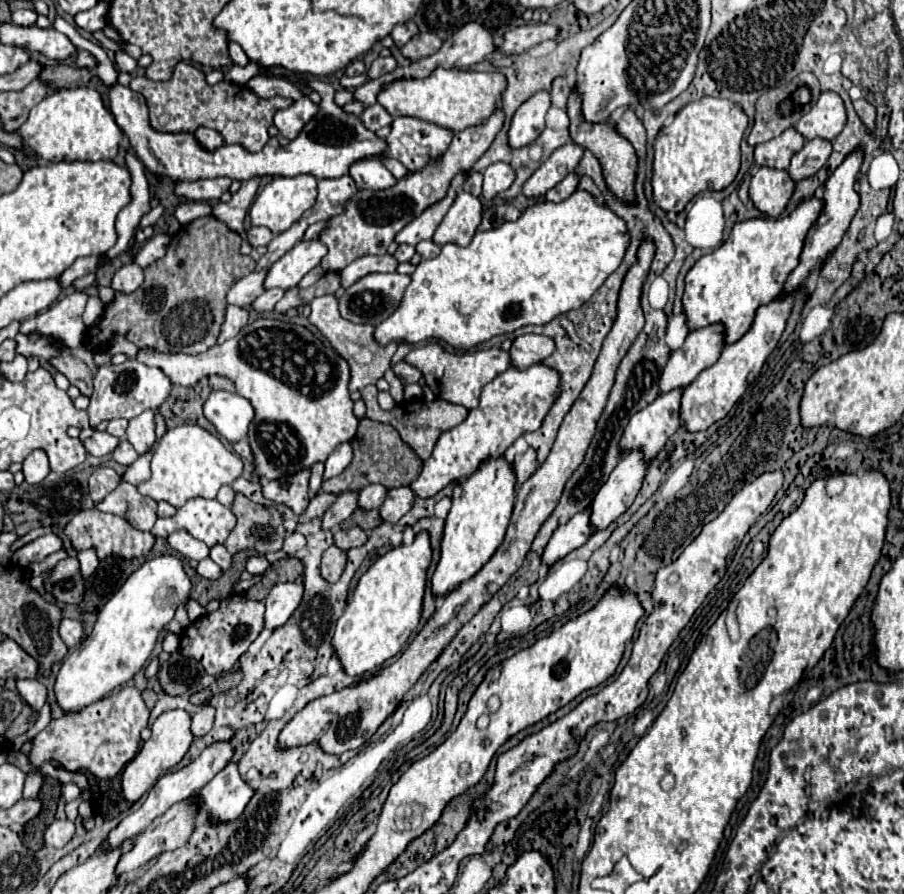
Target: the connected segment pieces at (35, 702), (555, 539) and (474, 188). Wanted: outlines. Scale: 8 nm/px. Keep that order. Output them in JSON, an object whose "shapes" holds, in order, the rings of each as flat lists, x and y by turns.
{"shapes":[[[29,678,27,680,17,680,17,690,19,690,21,698,29,706,33,706,35,710,41,710,43,708,43,704,47,700,47,688,45,688,45,684,41,684,35,678,31,678,31,680]],[[585,508,585,510,577,512,567,524,559,526,543,552,543,558,541,558,543,564,551,566,557,560,565,558,571,550,583,546,589,540,589,536,593,534,589,518,591,518,591,508]],[[471,173,464,183,464,190,473,194,476,197,480,197,482,194,483,176,481,173]]]}

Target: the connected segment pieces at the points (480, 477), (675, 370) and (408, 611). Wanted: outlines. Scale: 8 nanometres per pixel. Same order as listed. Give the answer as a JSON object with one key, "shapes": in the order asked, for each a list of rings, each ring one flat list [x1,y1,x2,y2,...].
{"shapes":[[[505,456,483,460,479,470,455,486,453,506,445,520,441,540,441,558,431,580,435,596,445,596,461,582,475,576,501,546,515,506,515,486,515,470,513,464,505,460]],[[719,322,699,330,691,330,685,338,685,344,669,356,659,382,661,392,689,386,705,368,717,362,723,348,723,326,719,326]],[[429,532,415,534,413,544,397,546,377,558,359,578,355,592,347,600,343,616,337,620,333,648,349,676,361,676,393,658,417,628,423,612,427,568,431,564]]]}

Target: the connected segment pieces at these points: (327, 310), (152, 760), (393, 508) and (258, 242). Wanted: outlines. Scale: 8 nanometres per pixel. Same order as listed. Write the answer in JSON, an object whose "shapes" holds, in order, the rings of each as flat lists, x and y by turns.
{"shapes":[[[333,294,315,298,311,302,311,314,309,322,331,342,331,346,337,350,341,358,347,360,351,368,351,380,349,380,349,390,363,390,369,384,375,384,379,378,383,378,385,370,391,366,391,356,397,350,397,342,391,342,387,346,379,346,373,338,373,326,371,324,353,324,349,320,343,320,337,308,337,298]],[[169,710,169,712,163,712,155,720,155,724,151,726,151,738,141,746,137,756,125,766,121,774,121,786,123,786,125,800,129,800,131,804,137,802,149,788,153,788,153,784,163,772,167,772,169,768,177,766,183,760,183,756,187,754,193,742,193,734,189,726,191,726,191,716,185,710]],[[401,486,401,488,393,488,387,492,387,498,385,502,381,504,379,508,379,514,385,522,391,522,395,524,401,516,405,516,411,506,413,506,413,500,415,500,415,494,407,488,407,486]],[[249,228,247,230,247,242,251,246,267,246,273,240,273,232,267,228]]]}

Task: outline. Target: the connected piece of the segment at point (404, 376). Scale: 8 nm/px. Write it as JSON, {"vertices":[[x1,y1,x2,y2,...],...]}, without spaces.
{"vertices":[[399,362,393,366,393,372,397,374,397,378,403,382,403,384,413,384,413,382,419,382,421,378,421,372,413,366,409,366,407,362]]}

